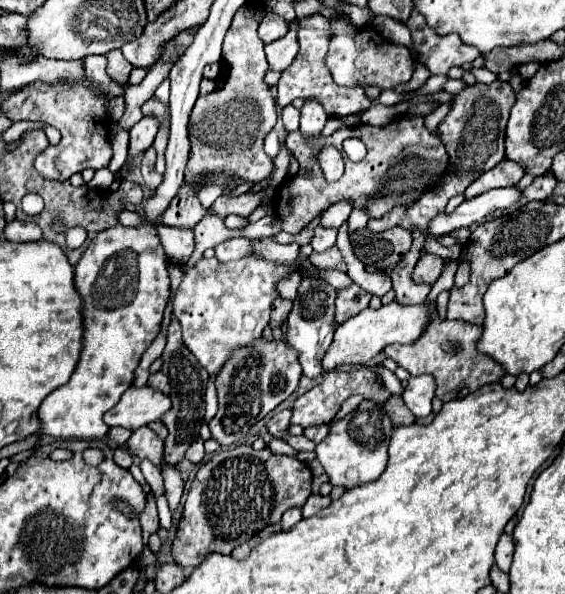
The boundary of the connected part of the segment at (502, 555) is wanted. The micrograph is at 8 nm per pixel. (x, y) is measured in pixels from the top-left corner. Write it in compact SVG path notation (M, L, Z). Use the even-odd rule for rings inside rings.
M503 535L499 539L499 545L497 545L497 551L495 551L495 561L499 565L501 571L509 571L511 567L511 559L513 559L513 541L509 535Z

